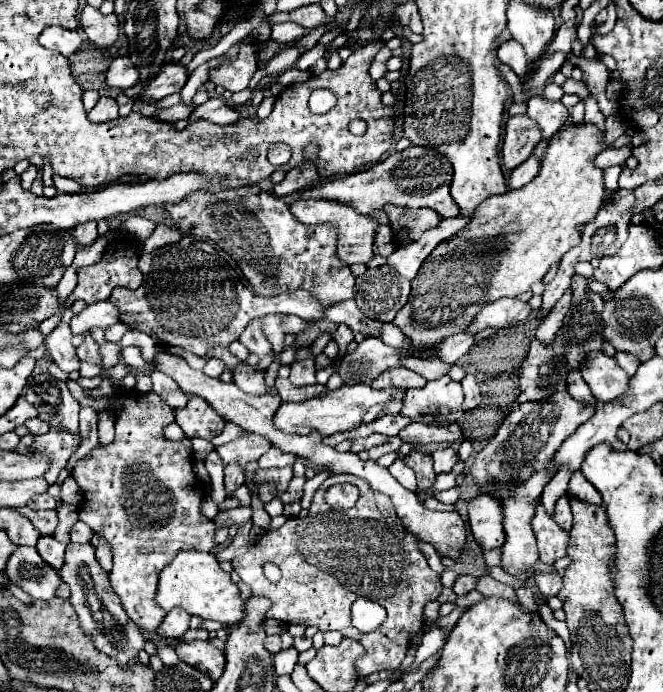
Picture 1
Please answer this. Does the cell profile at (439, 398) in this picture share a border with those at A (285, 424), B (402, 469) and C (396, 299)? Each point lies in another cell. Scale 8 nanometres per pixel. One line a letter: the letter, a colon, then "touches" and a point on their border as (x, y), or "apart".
A: touches (403, 401)
B: apart
C: apart

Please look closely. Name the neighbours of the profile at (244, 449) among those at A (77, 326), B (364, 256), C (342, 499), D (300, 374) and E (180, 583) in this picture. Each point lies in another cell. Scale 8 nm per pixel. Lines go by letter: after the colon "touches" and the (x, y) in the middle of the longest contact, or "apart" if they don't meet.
A: apart
B: apart
C: apart
D: apart
E: apart

